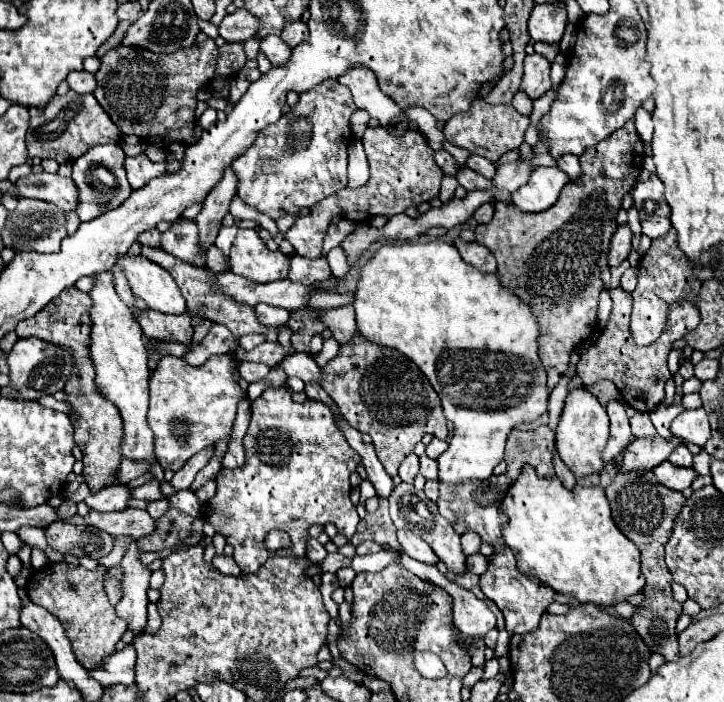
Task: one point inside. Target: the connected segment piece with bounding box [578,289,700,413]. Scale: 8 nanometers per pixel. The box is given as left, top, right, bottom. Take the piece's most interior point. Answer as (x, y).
(640, 373)

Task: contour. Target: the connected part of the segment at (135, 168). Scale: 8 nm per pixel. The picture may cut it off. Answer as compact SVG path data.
M140 153L136 157L126 157L124 167L128 173L128 181L130 181L132 189L140 189L150 179L158 177L160 173L166 173L166 162L152 163L144 153Z

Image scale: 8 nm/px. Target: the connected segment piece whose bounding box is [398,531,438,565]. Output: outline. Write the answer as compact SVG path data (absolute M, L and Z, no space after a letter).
M398 531L398 543L400 543L402 551L406 555L410 555L412 559L428 563L428 565L436 565L438 563L438 557L436 557L436 553L432 553L432 547L428 547L416 533Z

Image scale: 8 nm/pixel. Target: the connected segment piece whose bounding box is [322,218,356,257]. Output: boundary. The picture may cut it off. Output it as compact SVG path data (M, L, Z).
M342 218L338 223L331 224L324 238L322 247L322 256L326 256L328 252L340 245L340 243L355 229L356 223Z

